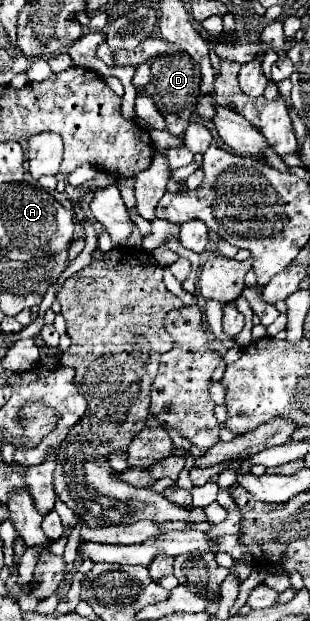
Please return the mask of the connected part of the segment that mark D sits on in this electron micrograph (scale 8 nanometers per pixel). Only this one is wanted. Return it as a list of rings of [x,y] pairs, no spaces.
[[[173,52],[173,54],[161,54],[157,58],[153,58],[151,62],[151,82],[137,88],[141,94],[149,96],[155,106],[159,108],[159,112],[163,114],[165,122],[167,122],[167,130],[175,136],[183,136],[189,118],[197,106],[199,100],[199,90],[201,90],[201,68],[199,64],[189,58],[189,54],[185,52]]]

